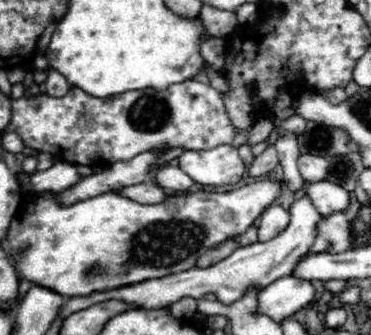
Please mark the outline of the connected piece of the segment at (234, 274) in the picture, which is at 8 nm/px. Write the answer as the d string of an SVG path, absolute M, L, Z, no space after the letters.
M301 197L297 199L291 209L291 221L287 225L287 229L283 233L279 233L277 237L273 237L267 243L251 243L245 247L237 247L237 251L233 251L229 257L225 257L223 261L211 265L211 267L193 267L189 271L181 271L181 273L173 273L173 275L165 275L159 279L149 279L149 281L141 281L137 285L127 285L127 287L119 287L113 291L105 291L105 293L93 293L89 297L73 297L67 301L67 305L61 309L61 317L69 317L75 311L81 311L89 305L95 305L99 301L109 301L109 299L119 299L125 303L135 303L143 309L163 309L169 307L171 303L183 299L183 297L193 297L193 299L201 299L207 293L213 293L217 297L217 301L221 301L223 305L231 305L237 299L241 299L245 295L245 291L249 287L257 287L263 289L269 283L277 281L279 277L291 275L297 261L309 253L315 237L317 237L317 223L323 219L317 209L313 207L313 203L309 201L309 197Z

